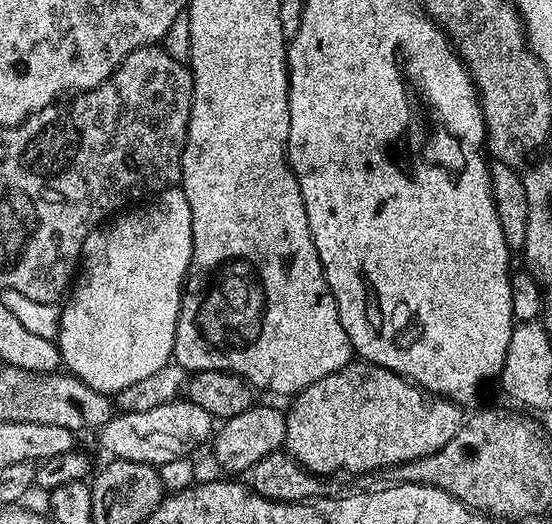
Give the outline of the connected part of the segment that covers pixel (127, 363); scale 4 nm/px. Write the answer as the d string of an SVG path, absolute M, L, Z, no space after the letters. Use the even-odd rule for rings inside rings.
M179 186L167 188L152 202L145 202L134 208L137 208L134 212L125 210L114 215L108 221L107 227L101 230L106 230L106 232L94 231L84 240L82 256L79 261L80 268L66 297L65 303L67 302L67 304L64 303L61 308L61 324L57 345L64 367L86 385L106 394L115 394L121 389L126 389L132 383L139 382L140 379L147 378L150 374L155 374L161 366L170 363L173 355L174 338L177 333L178 314L181 309L181 289L185 283L185 275L189 269L191 250L193 249L193 243L191 242L191 206L187 206L187 194L183 194L183 190Z

